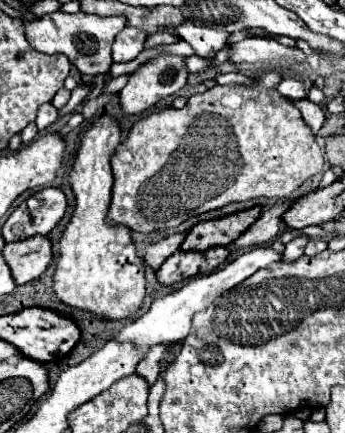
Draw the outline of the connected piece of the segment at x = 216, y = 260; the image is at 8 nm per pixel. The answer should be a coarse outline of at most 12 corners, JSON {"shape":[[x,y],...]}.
{"shape":[[228,249],[178,251],[156,271],[174,285],[226,263]]}

